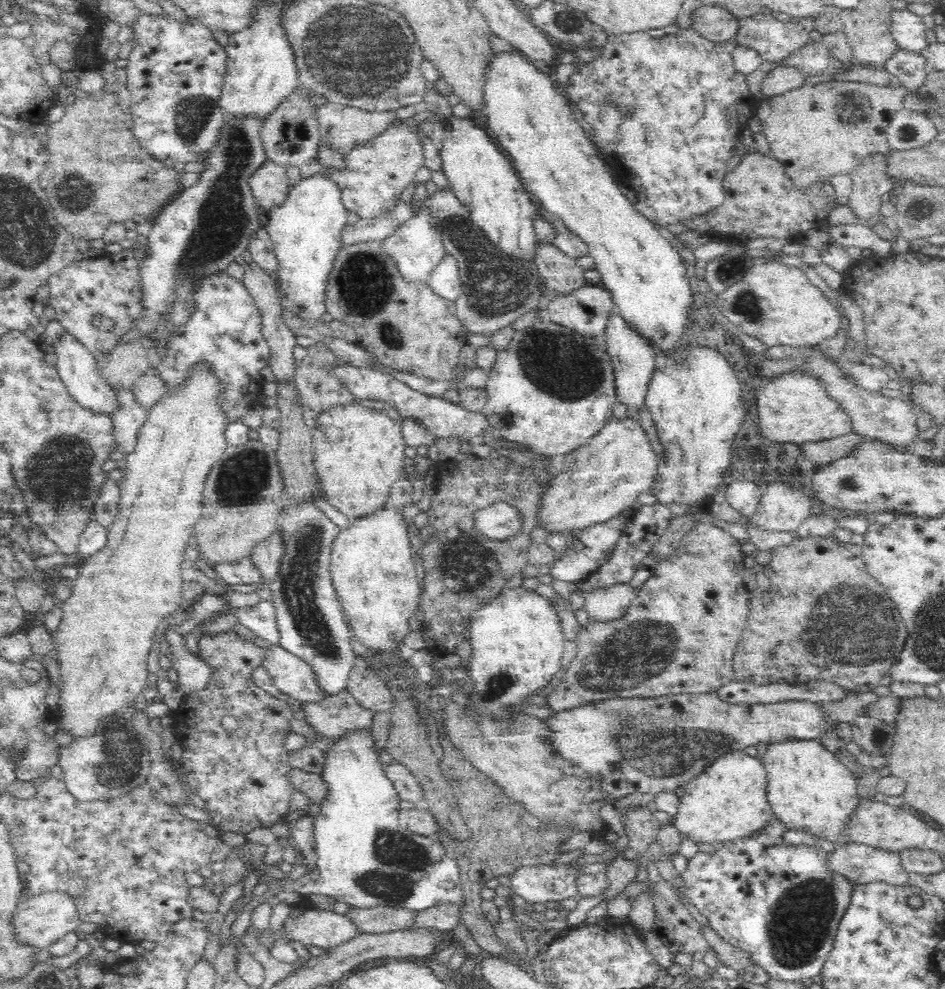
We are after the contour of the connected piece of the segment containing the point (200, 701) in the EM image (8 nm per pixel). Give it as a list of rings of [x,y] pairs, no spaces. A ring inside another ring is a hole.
[[[231,629],[215,637],[202,635],[198,636],[198,639],[200,658],[212,671],[210,682],[204,690],[185,696],[181,707],[170,712],[171,725],[175,727],[184,750],[178,763],[181,775],[187,787],[206,803],[211,825],[221,832],[238,832],[244,835],[252,832],[254,828],[270,827],[280,823],[289,812],[289,801],[295,791],[287,780],[292,767],[287,750],[283,746],[291,731],[288,725],[290,707],[256,687],[250,679],[252,668],[262,664],[265,649],[240,637]],[[224,716],[234,716],[239,722],[238,728],[224,728]]]

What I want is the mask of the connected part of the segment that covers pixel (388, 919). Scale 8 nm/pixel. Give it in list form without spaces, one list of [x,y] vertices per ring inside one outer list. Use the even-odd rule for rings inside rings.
[[[351,906],[344,915],[359,934],[384,934],[402,931],[414,922],[418,912],[391,906],[370,906],[356,908]]]

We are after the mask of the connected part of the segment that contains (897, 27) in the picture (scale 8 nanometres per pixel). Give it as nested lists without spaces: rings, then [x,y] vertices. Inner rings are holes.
[[[908,9],[893,10],[889,29],[898,49],[920,55],[929,45],[926,41],[926,24],[922,17]]]

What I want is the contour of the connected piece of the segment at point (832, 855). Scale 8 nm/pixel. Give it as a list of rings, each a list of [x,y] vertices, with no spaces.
[[[850,843],[845,847],[836,847],[826,854],[826,869],[839,878],[844,878],[852,886],[868,886],[884,881],[895,888],[910,888],[910,874],[900,865],[897,852],[874,848],[873,846]]]

